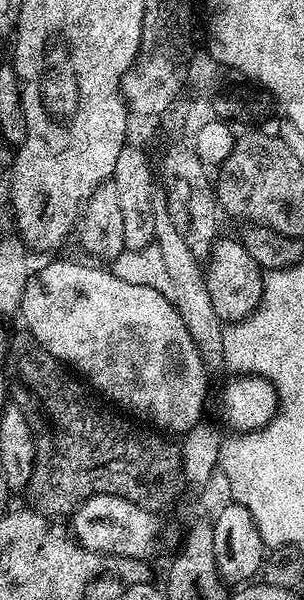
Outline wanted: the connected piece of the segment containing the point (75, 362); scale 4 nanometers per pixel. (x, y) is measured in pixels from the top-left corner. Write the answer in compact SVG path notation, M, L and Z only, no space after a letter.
M47 262L36 274L34 271L34 273L28 277L27 283L25 284L25 292L21 296L18 313L18 317L20 319L23 318L24 324L27 325L24 326L26 333L32 334L37 340L37 344L41 344L41 348L45 348L45 352L49 352L60 364L66 364L76 375L84 374L84 376L79 376L86 379L92 387L95 385L96 388L100 390L98 393L102 395L104 399L112 398L112 400L116 402L116 404L114 403L116 407L124 406L125 409L132 410L135 414L140 414L145 421L152 422L155 426L160 426L160 428L155 427L160 431L172 430L176 436L186 434L187 431L200 425L201 422L199 413L203 410L203 378L199 375L199 370L201 371L199 353L193 344L193 336L189 336L189 328L185 328L185 320L181 320L177 308L171 303L168 295L157 292L153 288L145 288L145 284L129 284L127 281L121 280L121 276L114 274L110 268L103 267L102 270L102 268L99 267L102 265L91 265L95 266L86 266L83 262Z

